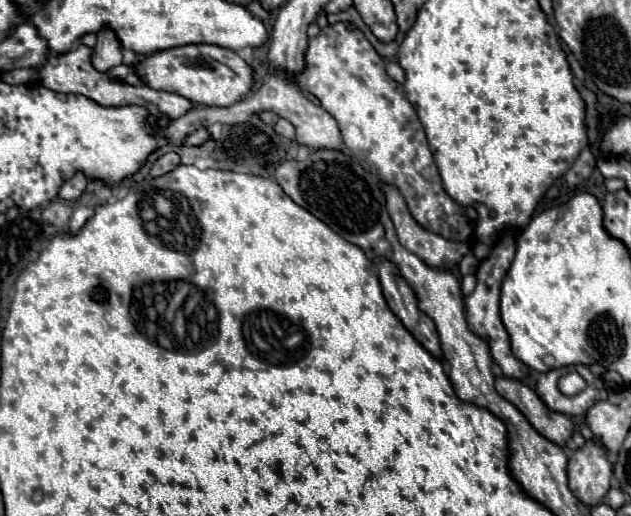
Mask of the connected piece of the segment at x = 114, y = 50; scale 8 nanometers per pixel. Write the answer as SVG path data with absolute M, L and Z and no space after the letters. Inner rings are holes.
M109 30L99 32L97 46L93 48L91 62L93 62L93 68L99 72L107 72L113 66L121 64L121 46L119 46L113 32L109 32Z

